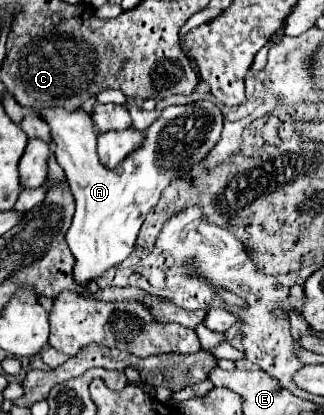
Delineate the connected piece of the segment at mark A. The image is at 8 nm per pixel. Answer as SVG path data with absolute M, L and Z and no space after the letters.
M212 101L166 107L162 117L148 127L144 145L126 157L118 169L106 169L96 155L94 123L88 113L54 107L38 115L52 129L52 141L56 145L54 155L76 199L76 213L65 240L76 259L75 280L84 287L106 269L120 265L132 253L138 231L160 193L174 179L186 177L218 143L222 133L222 111Z

